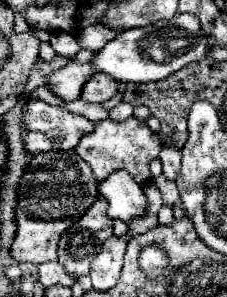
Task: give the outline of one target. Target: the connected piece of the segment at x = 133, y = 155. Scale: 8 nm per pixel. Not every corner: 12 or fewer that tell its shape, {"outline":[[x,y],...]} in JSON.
{"outline":[[144,120],[96,122],[76,154],[98,180],[150,182],[162,144]]}

